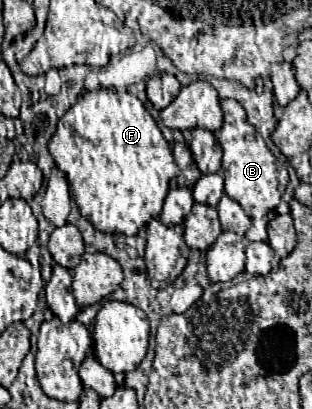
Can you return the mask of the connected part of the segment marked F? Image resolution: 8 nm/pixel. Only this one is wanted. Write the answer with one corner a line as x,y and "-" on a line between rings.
95,89
81,95
77,103
59,119
49,141
49,153
55,159
57,169
65,175
79,213
103,233
137,235
141,227
161,215
169,181
179,175
171,145
165,141
143,103
135,95
117,93
115,89

